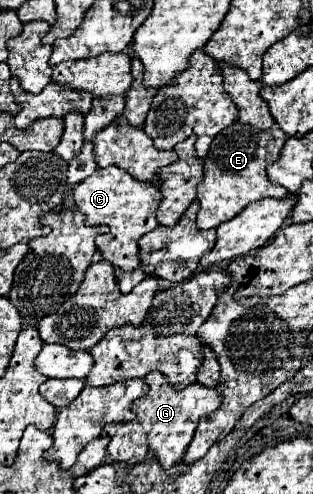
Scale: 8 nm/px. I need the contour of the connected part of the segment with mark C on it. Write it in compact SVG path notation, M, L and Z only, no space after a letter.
M118 166L98 168L92 176L80 182L74 188L74 202L78 210L86 216L88 224L106 224L110 230L96 238L96 248L102 252L104 260L112 262L116 268L116 278L120 282L120 290L128 294L136 284L144 280L144 272L140 268L140 252L138 240L158 226L156 210L160 204L160 190L154 184L138 182L130 174L126 174Z

